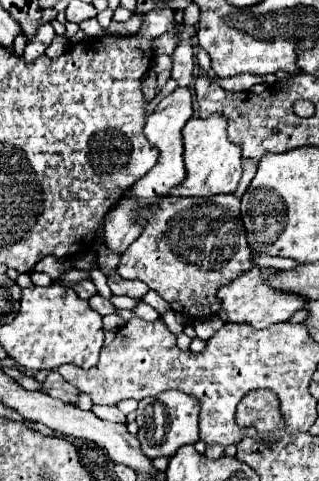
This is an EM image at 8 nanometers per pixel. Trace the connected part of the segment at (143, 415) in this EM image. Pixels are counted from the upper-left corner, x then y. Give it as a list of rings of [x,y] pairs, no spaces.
[[[163,392],[153,398],[145,398],[137,408],[137,438],[147,458],[171,458],[181,446],[195,444],[199,440],[199,402],[183,392]]]

